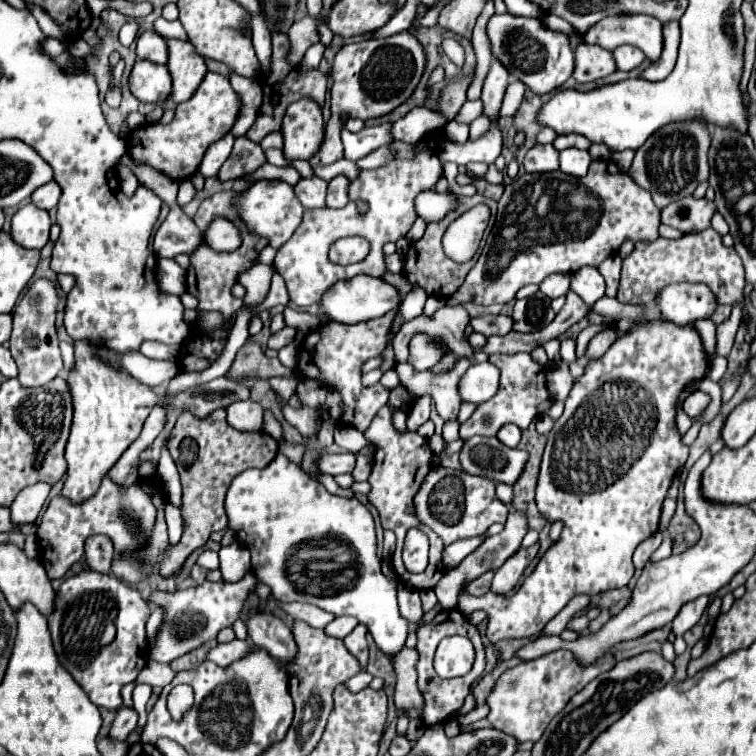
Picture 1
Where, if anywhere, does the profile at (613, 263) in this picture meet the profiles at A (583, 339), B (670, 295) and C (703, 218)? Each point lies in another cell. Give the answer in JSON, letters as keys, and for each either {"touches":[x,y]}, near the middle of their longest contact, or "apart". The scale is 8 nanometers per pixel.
{"A":"apart","B":"apart","C":"apart"}

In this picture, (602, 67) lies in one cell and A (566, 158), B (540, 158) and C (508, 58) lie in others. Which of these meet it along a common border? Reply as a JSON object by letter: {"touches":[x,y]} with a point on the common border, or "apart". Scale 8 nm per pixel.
{"A":"apart","B":"apart","C":{"touches":[574,62]}}

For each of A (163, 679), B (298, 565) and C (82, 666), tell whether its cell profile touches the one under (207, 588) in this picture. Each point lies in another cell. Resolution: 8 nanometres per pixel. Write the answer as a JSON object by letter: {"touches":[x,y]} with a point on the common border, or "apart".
{"A":{"touches":[159,662]},"B":{"touches":[254,575]},"C":{"touches":[149,652]}}

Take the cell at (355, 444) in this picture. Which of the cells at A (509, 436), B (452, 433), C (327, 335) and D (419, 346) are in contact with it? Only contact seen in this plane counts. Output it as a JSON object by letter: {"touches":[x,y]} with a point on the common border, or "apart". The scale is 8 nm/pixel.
{"A":"apart","B":"apart","C":{"touches":[351,427]},"D":"apart"}

